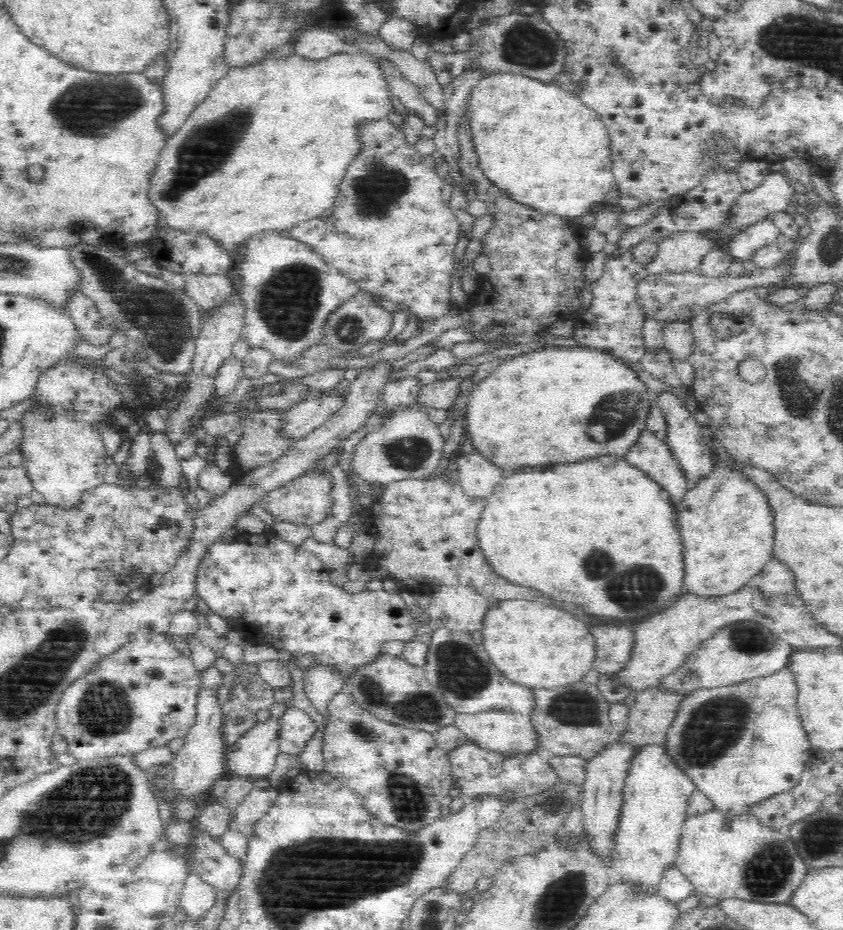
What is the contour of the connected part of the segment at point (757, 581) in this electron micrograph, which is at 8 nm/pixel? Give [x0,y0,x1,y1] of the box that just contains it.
[750,560,796,592]

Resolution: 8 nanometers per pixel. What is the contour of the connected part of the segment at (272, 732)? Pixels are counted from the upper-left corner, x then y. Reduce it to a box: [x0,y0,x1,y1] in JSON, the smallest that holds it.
[225,717,280,779]

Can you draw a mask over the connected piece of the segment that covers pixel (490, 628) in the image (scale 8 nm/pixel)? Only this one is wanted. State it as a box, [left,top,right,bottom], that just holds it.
[484,600,595,688]

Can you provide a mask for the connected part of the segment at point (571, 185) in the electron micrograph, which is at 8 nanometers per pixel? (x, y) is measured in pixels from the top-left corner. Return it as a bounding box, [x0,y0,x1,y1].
[465,73,616,220]

